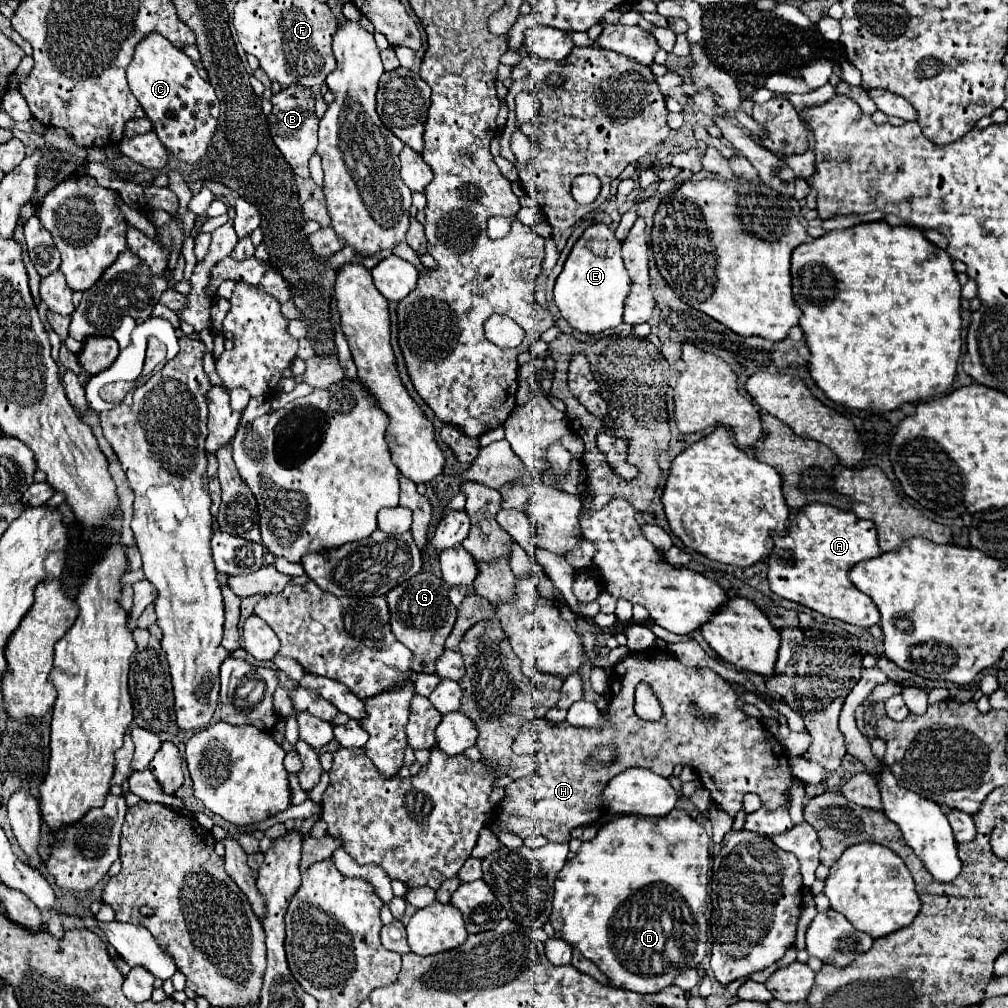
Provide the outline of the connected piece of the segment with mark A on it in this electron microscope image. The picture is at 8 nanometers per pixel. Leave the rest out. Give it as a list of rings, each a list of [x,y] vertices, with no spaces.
[[[806,504],[798,510],[790,510],[788,520],[790,526],[784,536],[772,532],[774,550],[768,556],[770,590],[826,618],[836,618],[860,628],[878,624],[880,614],[874,602],[848,582],[848,570],[854,564],[876,558],[882,552],[874,522],[860,520],[852,512],[838,510],[830,504]]]

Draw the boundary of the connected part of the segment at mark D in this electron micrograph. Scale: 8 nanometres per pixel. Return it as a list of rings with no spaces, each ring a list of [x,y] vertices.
[[[616,816],[592,840],[582,842],[576,856],[558,872],[548,920],[562,934],[562,940],[576,946],[606,974],[612,988],[656,994],[672,986],[682,970],[698,968],[708,952],[708,844],[710,836],[690,816]]]

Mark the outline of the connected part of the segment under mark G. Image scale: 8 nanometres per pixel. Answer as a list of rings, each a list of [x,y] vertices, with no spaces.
[[[418,572],[414,578],[402,582],[386,596],[390,606],[390,626],[398,642],[414,652],[416,672],[436,672],[436,660],[444,652],[444,640],[456,622],[456,606],[448,598],[448,588],[432,572]]]

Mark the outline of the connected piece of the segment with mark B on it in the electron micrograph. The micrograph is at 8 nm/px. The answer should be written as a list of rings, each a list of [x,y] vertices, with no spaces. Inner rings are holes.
[[[294,84],[278,94],[272,96],[272,112],[268,114],[270,134],[278,146],[278,150],[284,154],[286,162],[292,166],[294,174],[302,178],[310,178],[308,160],[316,154],[316,132],[318,132],[318,118],[314,112],[314,92],[306,86]]]

